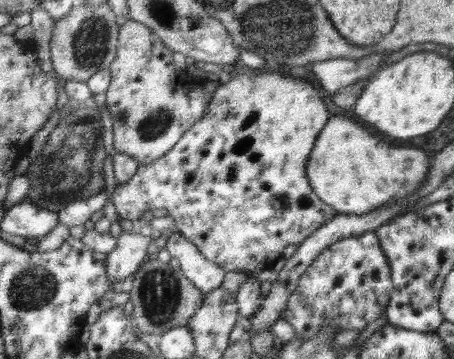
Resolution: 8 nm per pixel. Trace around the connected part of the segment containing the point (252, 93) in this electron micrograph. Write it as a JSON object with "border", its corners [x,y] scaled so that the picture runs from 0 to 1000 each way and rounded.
{"border":[[[584,192],[551,198],[551,203],[522,206],[513,201],[485,223],[491,237],[474,253],[467,287],[449,326],[441,329],[419,362],[410,365],[401,384],[388,396],[385,409],[361,429],[357,440],[348,440],[339,451],[317,462],[306,460],[304,474],[286,504],[258,515],[253,535],[247,540],[247,565],[256,577],[256,588],[264,604],[286,613],[313,613],[319,588],[361,579],[370,588],[368,602],[383,610],[394,646],[416,666],[436,699],[458,724],[476,738],[493,747],[493,755],[515,760],[540,760],[542,783],[526,799],[520,816],[522,847],[526,855],[529,886],[537,897],[551,894],[562,872],[575,858],[579,830],[573,825],[573,788],[568,763],[581,749],[597,749],[604,727],[617,716],[617,705],[634,688],[634,682],[656,682],[674,671],[678,660],[694,649],[705,630],[718,627],[744,593],[738,579],[727,577],[720,565],[703,552],[683,521],[674,465],[678,465],[678,435],[692,409],[700,373],[718,348],[727,315],[718,287],[709,281],[705,259],[696,253],[696,242],[687,237],[687,214],[643,214],[619,206],[617,201],[586,201]]]}

